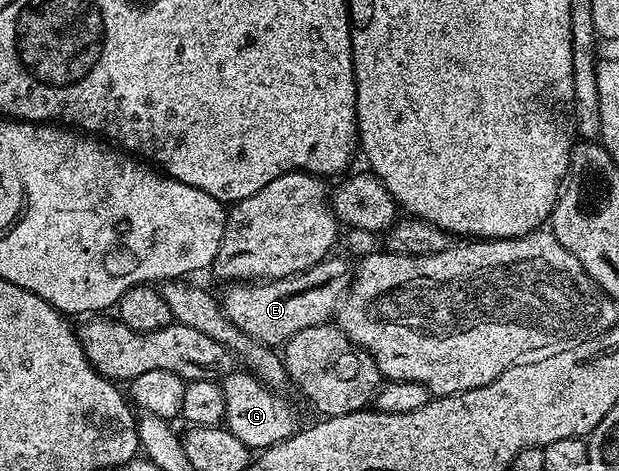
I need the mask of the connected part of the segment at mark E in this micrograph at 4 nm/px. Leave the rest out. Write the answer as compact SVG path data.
M329 256L318 265L302 271L300 274L291 274L285 278L274 278L271 280L240 280L230 287L224 298L222 305L224 314L237 326L246 336L250 336L254 341L262 343L264 346L273 348L283 347L285 342L294 336L294 332L302 332L302 328L314 328L323 326L335 315L342 299L347 295L351 284L353 271L350 269L350 262L347 257L336 258Z

